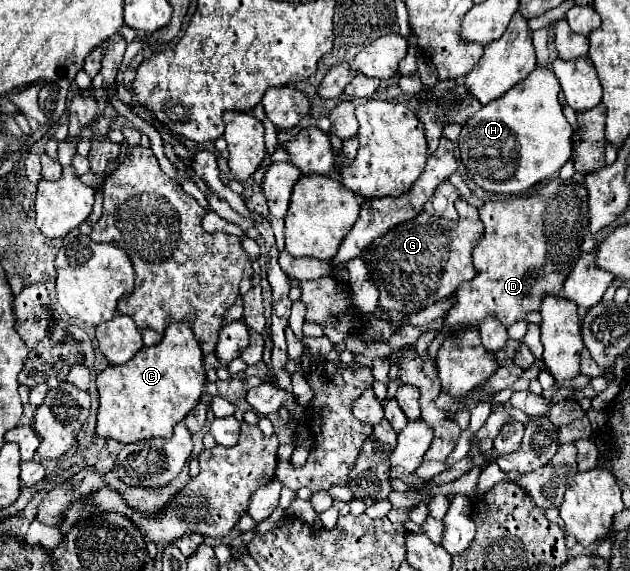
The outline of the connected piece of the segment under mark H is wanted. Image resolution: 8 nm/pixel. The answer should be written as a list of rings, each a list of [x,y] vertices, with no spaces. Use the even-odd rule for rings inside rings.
[[[536,67],[524,81],[520,81],[508,93],[504,93],[504,97],[490,101],[476,115],[468,119],[458,139],[460,159],[478,187],[502,195],[524,193],[536,183],[554,177],[560,171],[560,167],[572,157],[572,125],[562,115],[558,93],[560,93],[560,83],[556,75],[548,67],[542,69]]]

